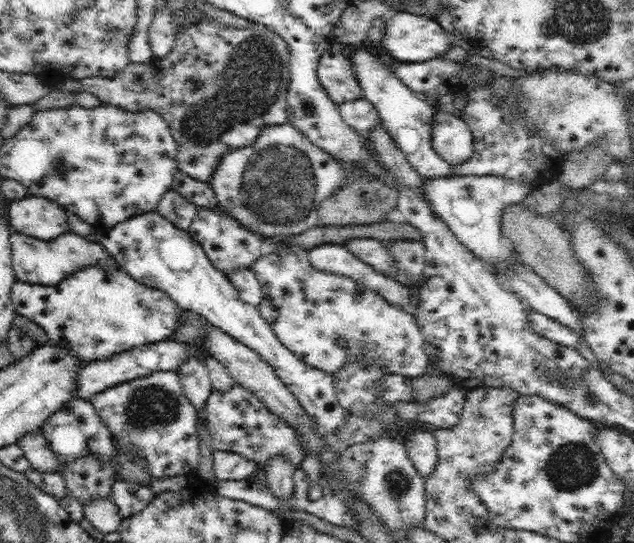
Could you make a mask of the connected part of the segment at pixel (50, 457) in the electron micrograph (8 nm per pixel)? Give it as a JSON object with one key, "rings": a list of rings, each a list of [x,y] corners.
{"rings":[[[42,429],[31,430],[30,434],[22,434],[17,444],[22,448],[24,457],[28,458],[30,468],[38,472],[57,472],[60,464],[58,456],[50,447]]]}

